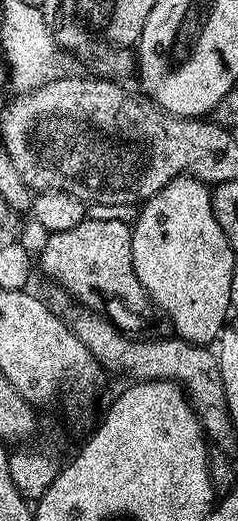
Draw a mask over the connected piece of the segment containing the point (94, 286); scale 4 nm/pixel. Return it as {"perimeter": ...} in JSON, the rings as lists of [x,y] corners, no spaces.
{"perimeter":[[[88,217],[81,221],[81,225],[76,225],[73,229],[65,229],[61,233],[50,233],[46,236],[47,240],[43,243],[43,252],[37,255],[37,263],[43,266],[43,271],[62,289],[78,306],[94,311],[97,315],[102,315],[103,318],[108,319],[111,324],[118,327],[124,333],[143,333],[147,327],[147,322],[150,321],[154,315],[157,315],[156,308],[153,306],[150,297],[145,293],[145,289],[141,285],[141,281],[137,281],[137,273],[133,273],[133,257],[131,256],[131,227],[124,223],[122,219],[117,221],[105,221],[101,217]]]}

